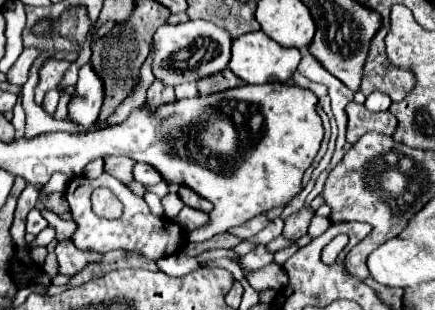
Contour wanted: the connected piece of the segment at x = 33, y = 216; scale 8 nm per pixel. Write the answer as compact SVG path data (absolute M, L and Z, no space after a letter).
M32 209L28 213L28 219L26 219L26 233L32 233L32 235L38 235L42 229L48 227L48 221L44 219L44 215L40 213L40 209Z

